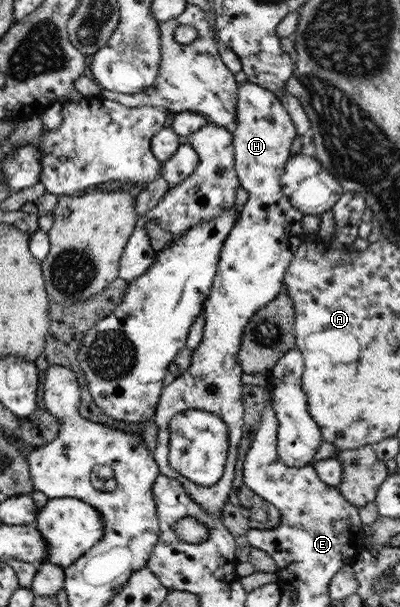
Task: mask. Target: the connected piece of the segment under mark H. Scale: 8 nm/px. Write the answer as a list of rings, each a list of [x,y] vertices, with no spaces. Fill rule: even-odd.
[[[247,81],[238,85],[234,119],[235,170],[249,195],[248,200],[219,255],[218,269],[204,304],[205,326],[200,345],[193,351],[190,367],[163,387],[153,417],[158,428],[158,446],[153,457],[161,475],[176,481],[181,481],[182,475],[172,469],[168,461],[171,419],[188,409],[201,409],[217,415],[227,425],[229,448],[223,476],[211,486],[183,485],[204,513],[214,517],[221,517],[231,495],[239,443],[244,433],[243,384],[240,380],[243,369],[237,361],[242,334],[257,309],[270,303],[285,287],[288,266],[307,238],[302,227],[305,214],[288,201],[280,185],[280,176],[290,160],[290,147],[297,135],[290,115],[272,91]]]

